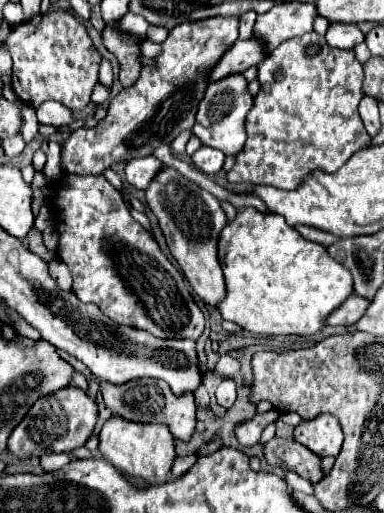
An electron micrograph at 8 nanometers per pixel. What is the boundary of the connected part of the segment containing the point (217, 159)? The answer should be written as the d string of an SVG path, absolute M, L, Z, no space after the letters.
M202 146L200 150L196 150L192 154L192 164L194 164L194 168L198 168L204 174L216 174L224 164L224 154L220 150Z

